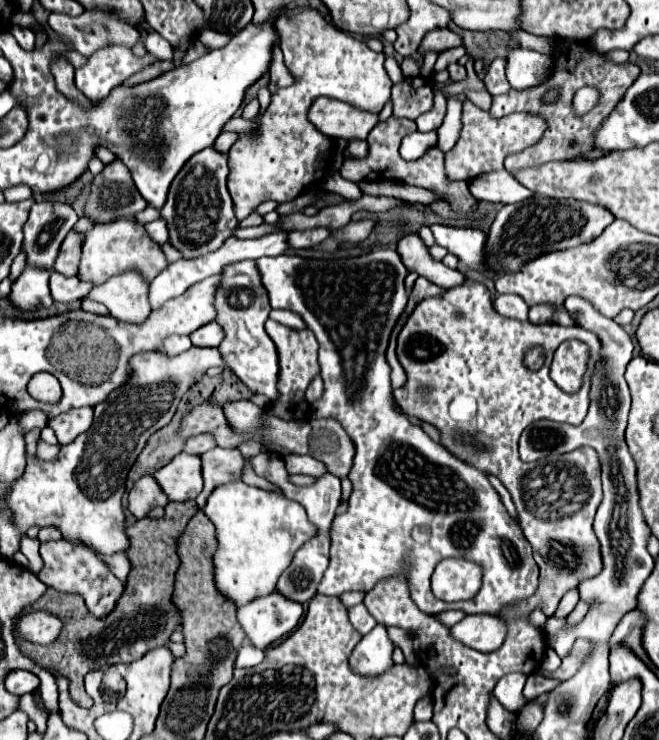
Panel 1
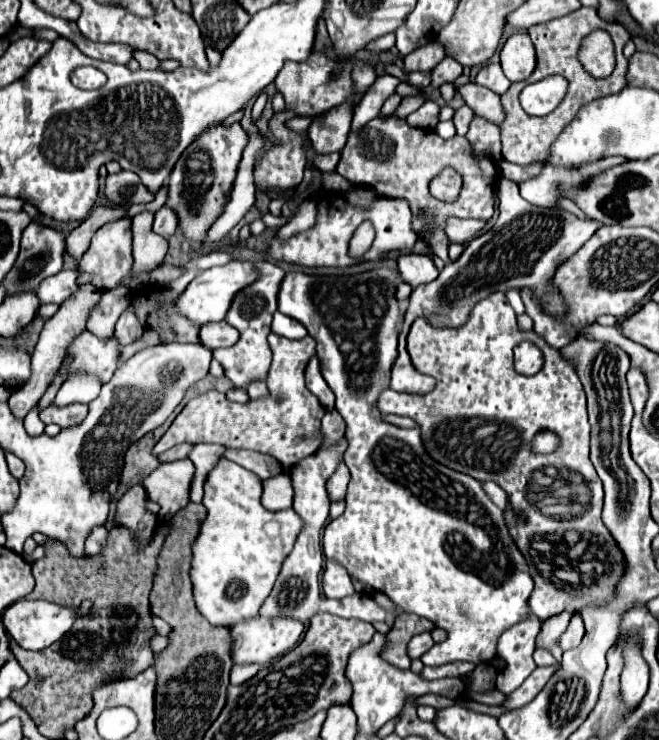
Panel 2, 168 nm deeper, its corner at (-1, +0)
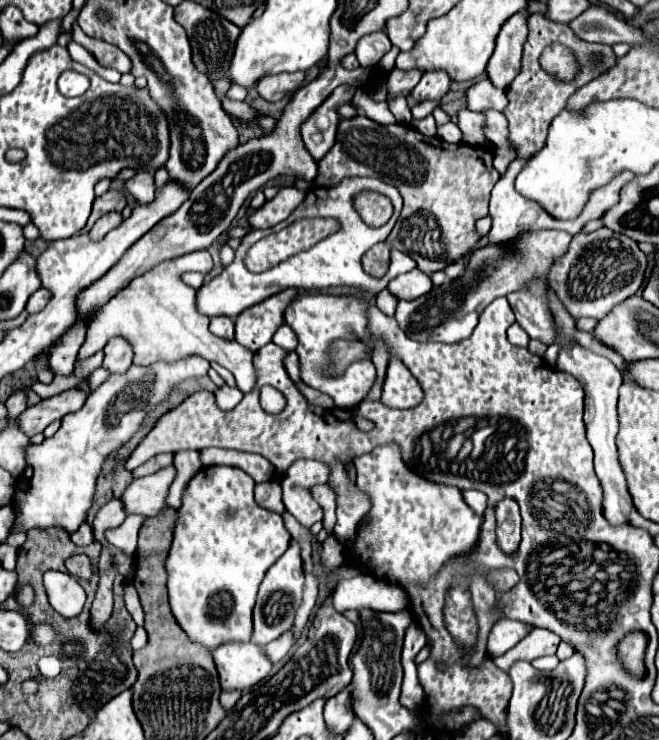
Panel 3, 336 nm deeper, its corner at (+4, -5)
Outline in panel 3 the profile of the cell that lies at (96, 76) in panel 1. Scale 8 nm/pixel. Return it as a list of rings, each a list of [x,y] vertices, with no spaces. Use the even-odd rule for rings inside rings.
[[[66,71],[60,75],[58,79],[60,85],[60,93],[66,97],[78,97],[88,89],[88,79],[82,73],[76,71]]]

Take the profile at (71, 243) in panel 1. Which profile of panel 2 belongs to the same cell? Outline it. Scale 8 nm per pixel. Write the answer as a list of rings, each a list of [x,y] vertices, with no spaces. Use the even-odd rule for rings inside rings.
[[[95,208],[93,214],[83,222],[79,224],[77,228],[73,228],[67,236],[67,254],[79,262],[83,258],[83,254],[87,252],[89,248],[89,242],[93,238],[93,234],[107,222],[113,222],[117,218],[123,218],[125,216],[125,210],[123,208]]]

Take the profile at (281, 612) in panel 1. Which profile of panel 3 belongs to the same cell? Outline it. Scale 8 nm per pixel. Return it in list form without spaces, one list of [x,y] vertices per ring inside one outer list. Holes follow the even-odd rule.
[[[250,641],[220,645],[212,657],[222,691],[250,691],[272,673],[272,663],[266,659],[262,647]]]

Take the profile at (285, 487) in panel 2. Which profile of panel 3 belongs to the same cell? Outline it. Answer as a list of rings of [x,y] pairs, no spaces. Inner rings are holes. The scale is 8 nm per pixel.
[[[270,480],[256,484],[254,488],[254,498],[261,507],[278,514],[284,513],[280,482]],[[260,489],[262,489],[262,491],[260,491]]]

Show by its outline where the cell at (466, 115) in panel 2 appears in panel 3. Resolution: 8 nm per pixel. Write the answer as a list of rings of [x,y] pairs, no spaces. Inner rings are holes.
[[[460,109],[458,111],[458,127],[464,135],[466,145],[476,145],[476,147],[486,147],[488,139],[484,135],[484,113],[474,113],[470,109]]]

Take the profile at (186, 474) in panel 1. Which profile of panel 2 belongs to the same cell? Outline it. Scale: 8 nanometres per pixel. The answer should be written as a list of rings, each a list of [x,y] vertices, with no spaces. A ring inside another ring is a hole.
[[[185,458],[159,464],[159,468],[143,480],[149,500],[161,506],[159,518],[167,520],[169,516],[175,516],[181,508],[189,504],[193,474],[195,466],[189,458]]]

